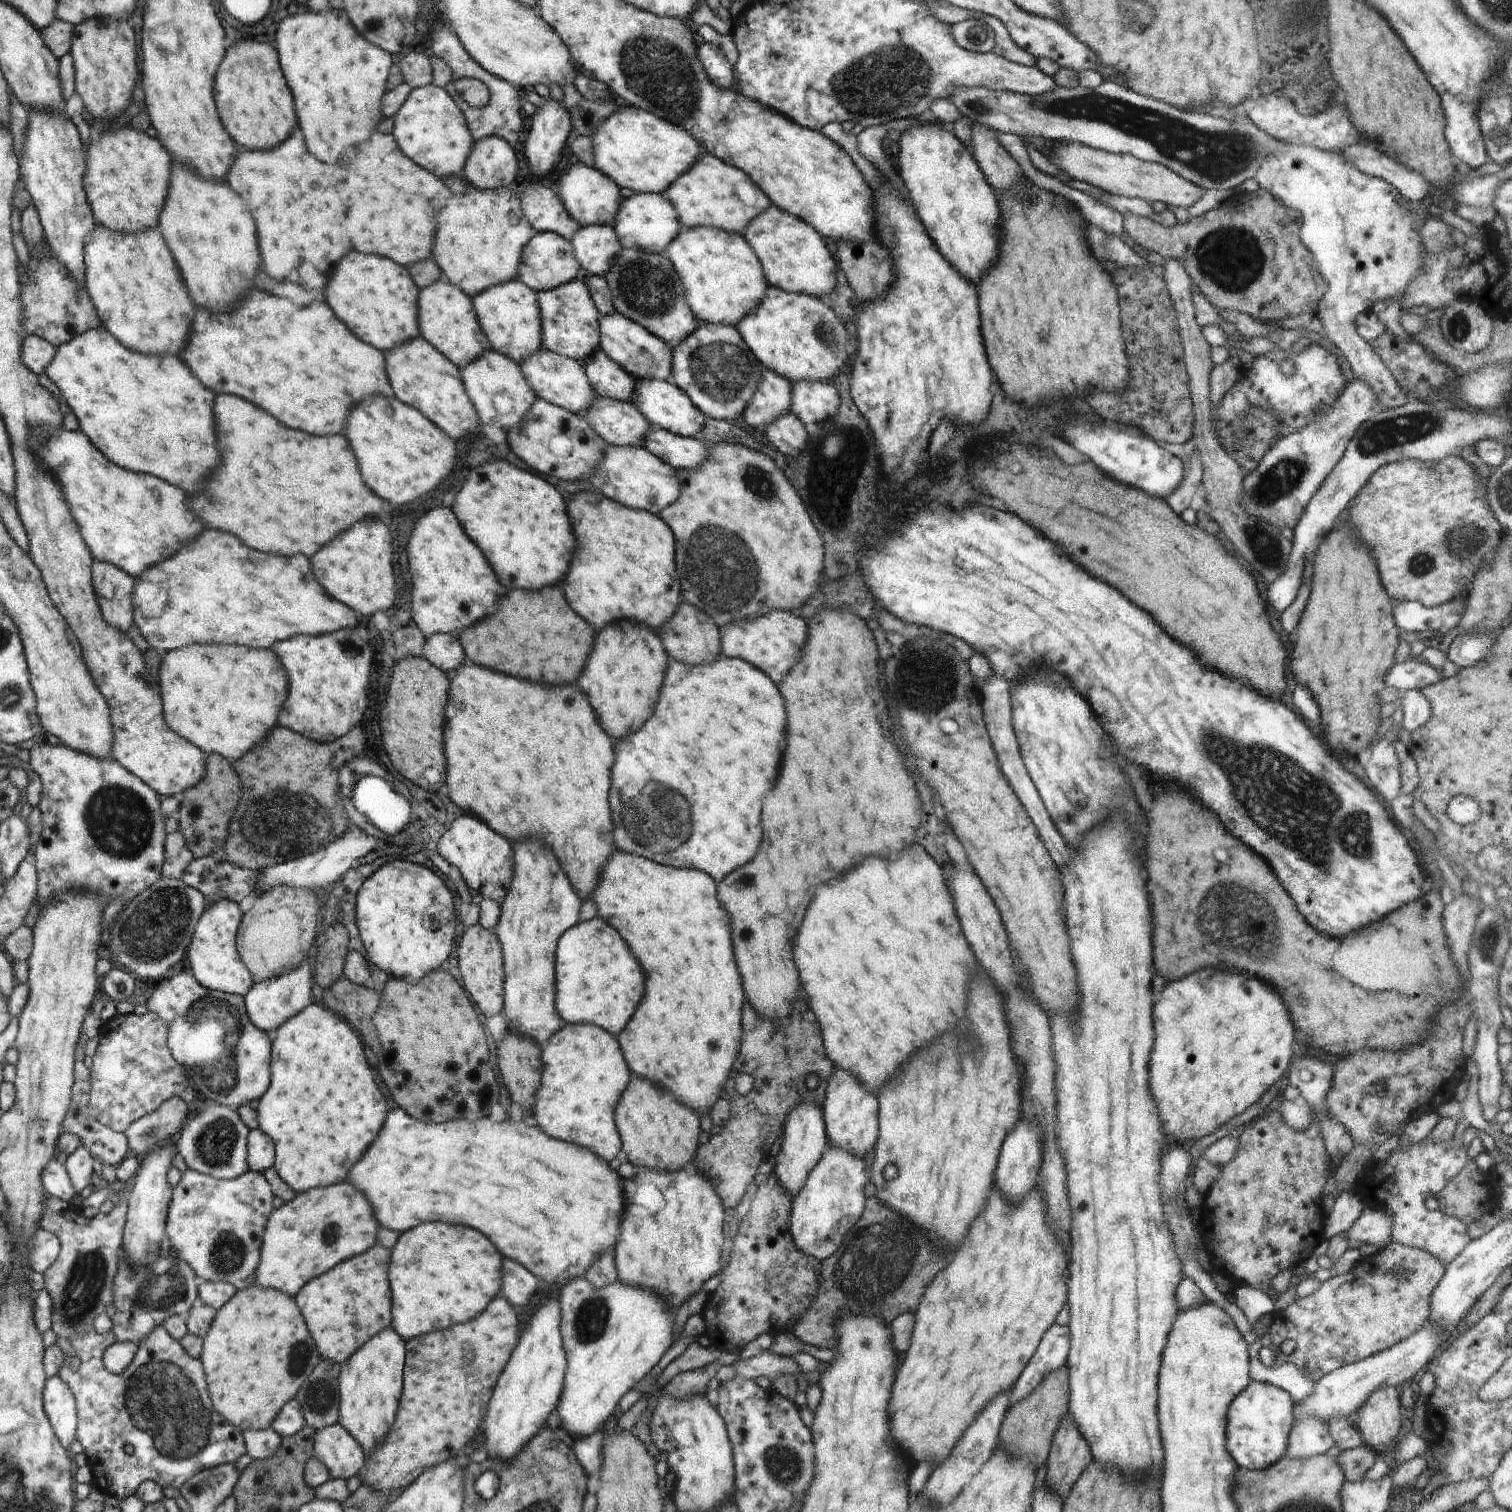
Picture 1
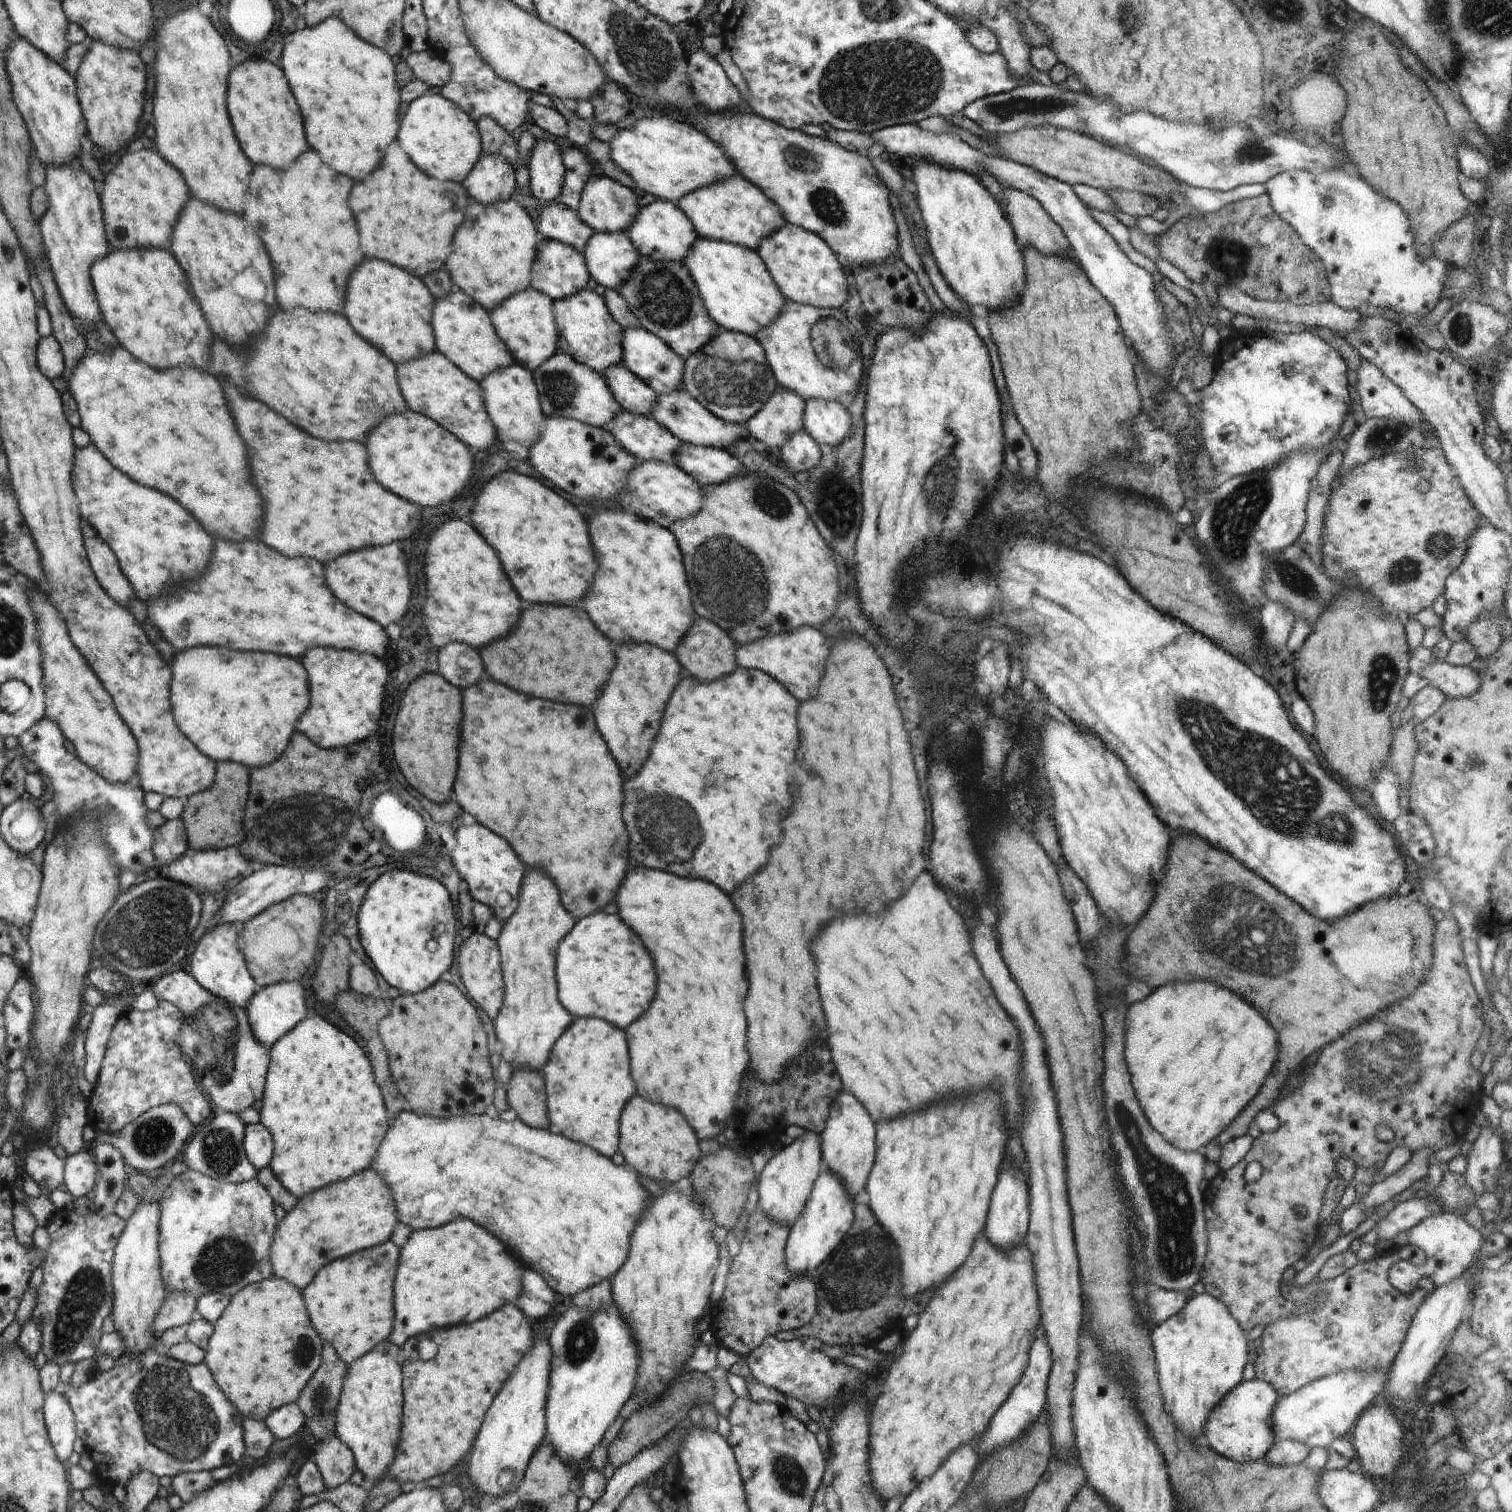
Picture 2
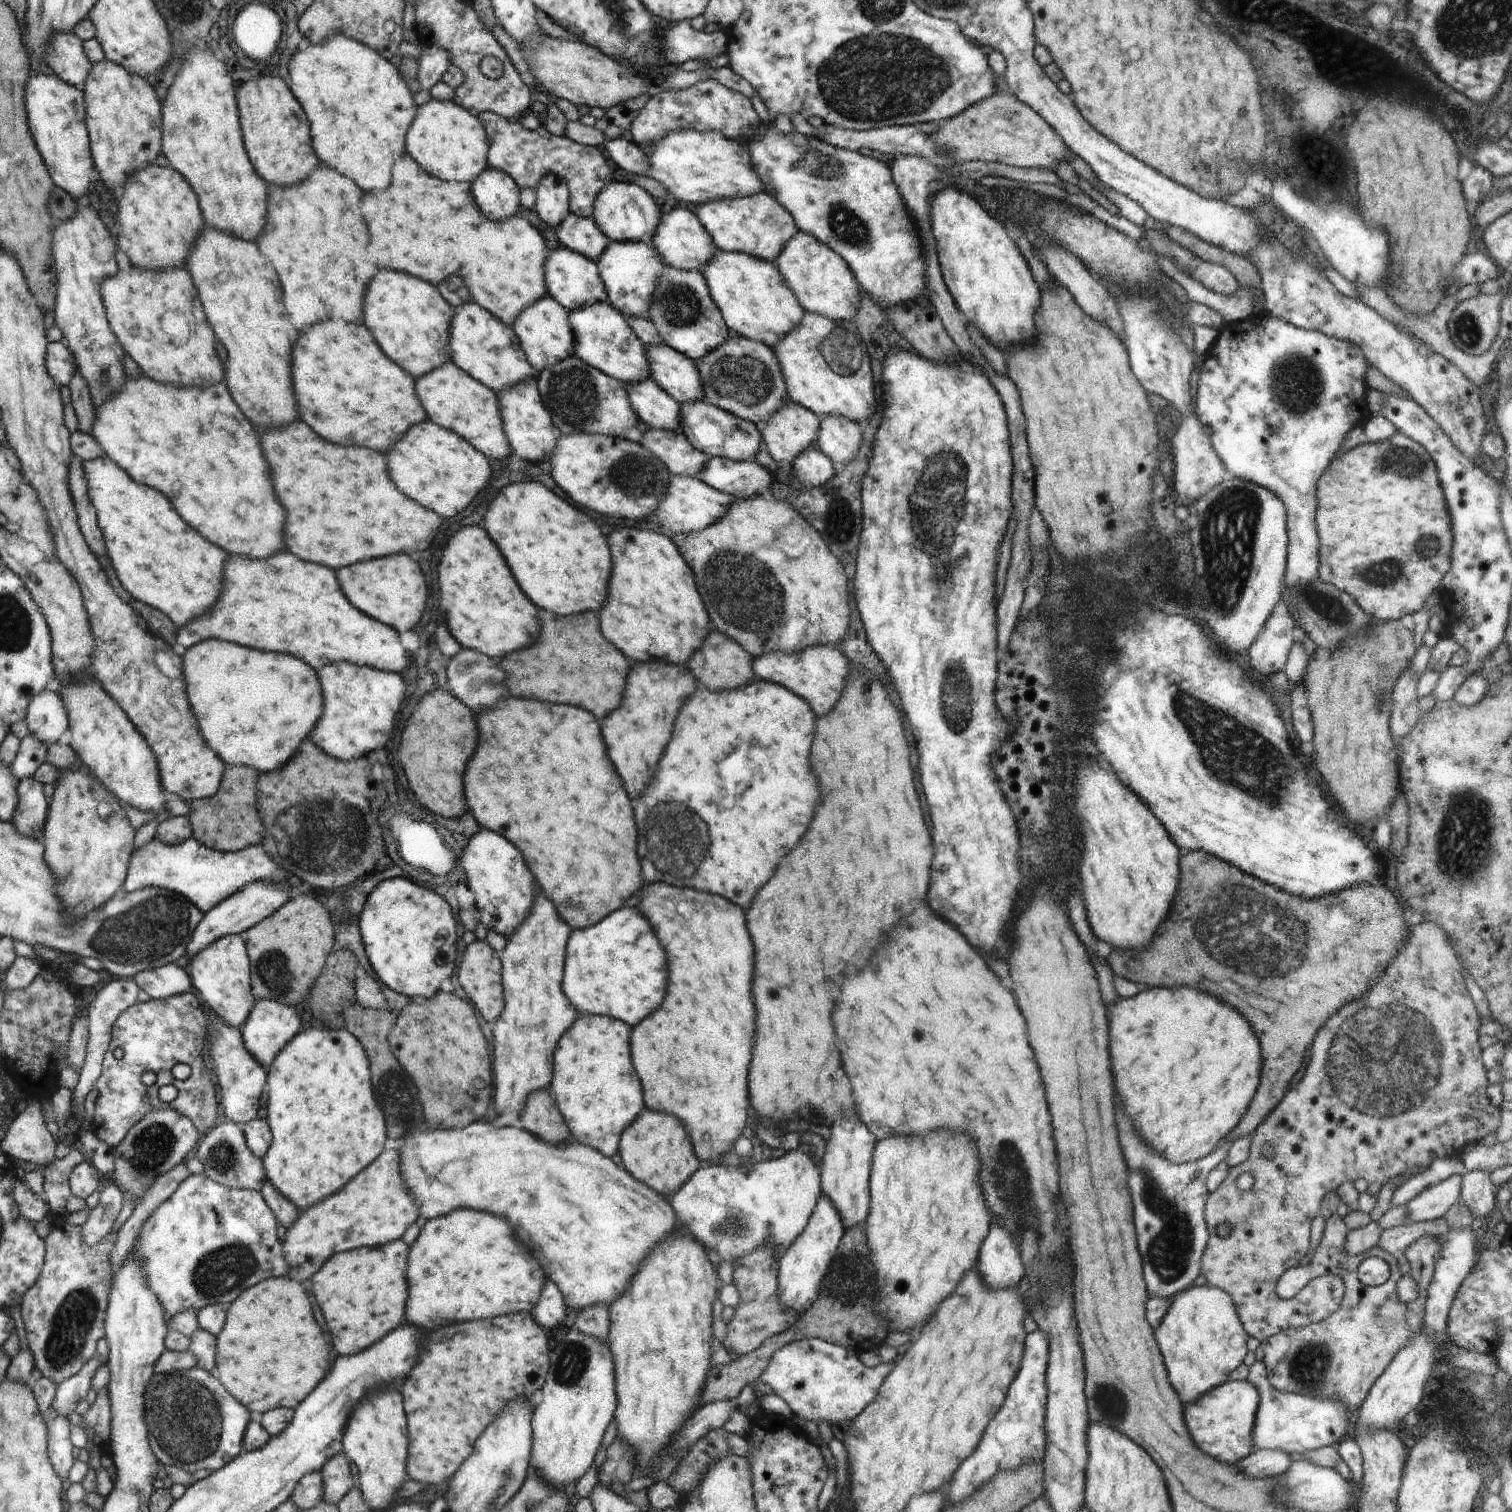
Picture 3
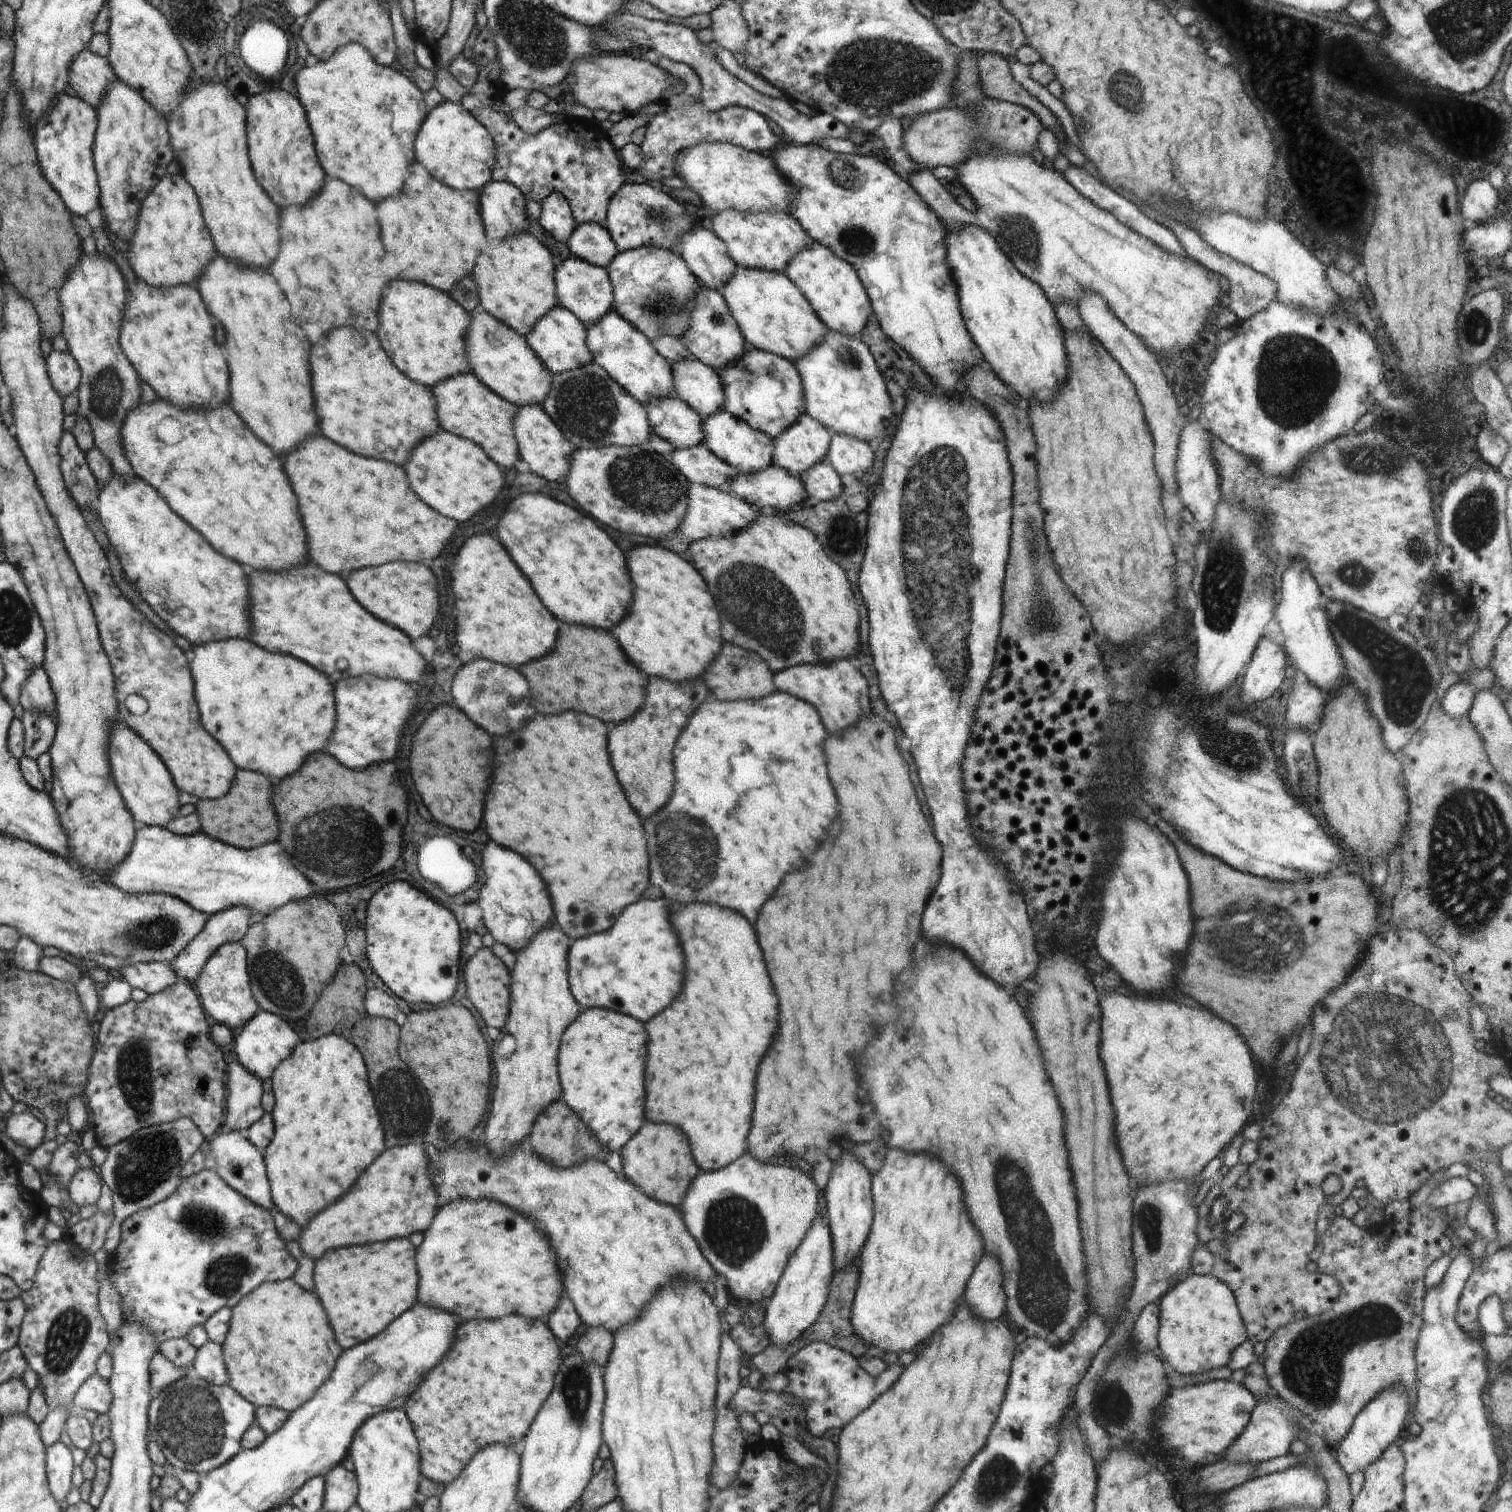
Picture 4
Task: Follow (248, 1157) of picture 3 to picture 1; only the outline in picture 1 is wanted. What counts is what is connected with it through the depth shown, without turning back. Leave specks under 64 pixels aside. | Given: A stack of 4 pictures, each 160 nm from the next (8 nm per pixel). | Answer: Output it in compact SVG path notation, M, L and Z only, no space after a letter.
M206 1102L204 1108L197 1106L194 1109L193 1116L189 1117L188 1124L184 1125L184 1130L179 1134L175 1143L177 1152L184 1158L188 1169L213 1176L216 1179L236 1179L248 1170L249 1164L246 1164L248 1136L248 1127L242 1122L236 1108Z

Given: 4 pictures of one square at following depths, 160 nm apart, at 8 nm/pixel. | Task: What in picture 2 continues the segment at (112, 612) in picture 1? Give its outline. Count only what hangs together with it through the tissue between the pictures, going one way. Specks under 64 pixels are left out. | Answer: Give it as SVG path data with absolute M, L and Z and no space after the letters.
M83 521L82 527L83 536L88 536L86 551L96 580L118 604L129 608L128 601L135 597L134 588L118 566L114 552L98 538L95 529L88 526L86 521Z

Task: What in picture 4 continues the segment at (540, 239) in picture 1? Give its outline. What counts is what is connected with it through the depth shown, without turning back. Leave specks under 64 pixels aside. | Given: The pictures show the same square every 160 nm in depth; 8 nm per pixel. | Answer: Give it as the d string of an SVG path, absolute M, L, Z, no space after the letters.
M572 257L556 267L556 292L560 306L575 313L586 326L592 326L613 309L614 285L611 283L607 269L590 264L581 258Z

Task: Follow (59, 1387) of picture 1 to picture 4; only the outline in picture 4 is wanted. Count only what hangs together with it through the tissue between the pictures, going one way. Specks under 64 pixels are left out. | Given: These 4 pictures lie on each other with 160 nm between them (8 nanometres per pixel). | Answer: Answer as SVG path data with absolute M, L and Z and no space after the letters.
M60 1441L46 1450L47 1479L52 1496L61 1503L70 1492L71 1476L76 1466L71 1450Z

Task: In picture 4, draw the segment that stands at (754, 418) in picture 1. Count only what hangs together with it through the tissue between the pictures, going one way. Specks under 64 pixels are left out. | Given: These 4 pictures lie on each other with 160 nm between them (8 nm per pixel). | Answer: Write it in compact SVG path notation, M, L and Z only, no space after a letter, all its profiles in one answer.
M801 414L779 437L773 439L773 462L788 472L804 472L827 458L832 433L823 424Z

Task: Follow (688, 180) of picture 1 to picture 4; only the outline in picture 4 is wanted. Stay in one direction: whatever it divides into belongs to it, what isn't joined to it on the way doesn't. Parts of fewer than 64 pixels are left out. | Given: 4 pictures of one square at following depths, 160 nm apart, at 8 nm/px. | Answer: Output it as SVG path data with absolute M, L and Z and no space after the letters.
M726 209L712 216L707 222L715 235L724 242L727 253L737 265L749 269L762 269L784 273L790 259L804 247L813 243L813 238L800 226L800 223L788 212L739 211Z

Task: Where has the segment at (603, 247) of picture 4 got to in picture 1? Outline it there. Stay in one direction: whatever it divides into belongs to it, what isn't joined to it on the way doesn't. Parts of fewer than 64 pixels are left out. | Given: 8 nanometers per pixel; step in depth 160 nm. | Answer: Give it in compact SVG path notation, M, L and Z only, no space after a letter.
M526 184L519 186L518 191L524 216L538 233L555 232L570 242L581 230L579 222L568 214L565 204L551 187Z

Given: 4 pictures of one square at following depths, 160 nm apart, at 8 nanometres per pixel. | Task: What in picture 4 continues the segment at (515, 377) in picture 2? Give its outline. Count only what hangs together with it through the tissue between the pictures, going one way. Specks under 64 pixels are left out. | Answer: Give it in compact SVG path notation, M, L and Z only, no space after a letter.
M540 404L520 407L518 415L515 416L514 425L515 436L518 438L519 455L530 466L532 472L536 472L538 476L546 480L566 482L571 472L576 448L563 435L562 430L547 415L543 407Z

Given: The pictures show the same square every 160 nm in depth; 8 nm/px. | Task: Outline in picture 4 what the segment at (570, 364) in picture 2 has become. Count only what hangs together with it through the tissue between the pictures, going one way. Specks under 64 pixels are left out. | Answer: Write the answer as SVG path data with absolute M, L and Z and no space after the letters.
M592 361L583 367L553 374L550 394L540 404L577 449L609 446L636 447L650 442L650 418L646 406L631 395L600 365Z

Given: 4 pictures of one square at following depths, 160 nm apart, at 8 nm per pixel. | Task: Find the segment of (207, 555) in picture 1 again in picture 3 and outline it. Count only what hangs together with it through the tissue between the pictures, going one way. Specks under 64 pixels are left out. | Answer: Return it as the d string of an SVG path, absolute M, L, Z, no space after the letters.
M278 552L276 556L266 560L230 556L228 568L224 568L224 592L221 592L215 607L212 607L208 614L177 629L177 646L185 650L214 638L244 644L250 648L300 656L300 660L308 660L308 664L312 664L312 668L318 671L328 663L349 662L373 669L399 672L402 676L406 674L406 670L410 670L410 654L402 648L396 631L391 625L384 624L383 621L376 620L352 606L342 594L334 570L320 564L304 562L288 552Z

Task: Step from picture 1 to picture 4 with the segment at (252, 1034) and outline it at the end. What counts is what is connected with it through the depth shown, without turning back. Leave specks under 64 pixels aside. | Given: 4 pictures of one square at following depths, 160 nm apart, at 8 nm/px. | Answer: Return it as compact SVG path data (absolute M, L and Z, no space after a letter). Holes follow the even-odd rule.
M132 963L118 970L132 988L140 988L149 995L166 990L178 982L172 965L162 963ZM238 1060L228 1063L227 1098L225 1103L226 1131L244 1134L250 1127L263 1118L264 1110L260 1098L267 1088L262 1088L260 1078L248 1072Z

